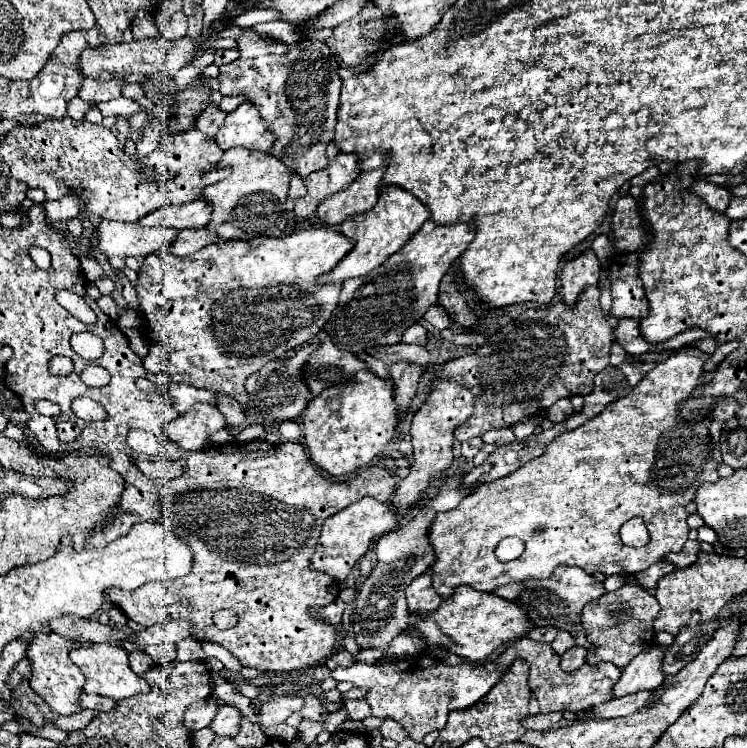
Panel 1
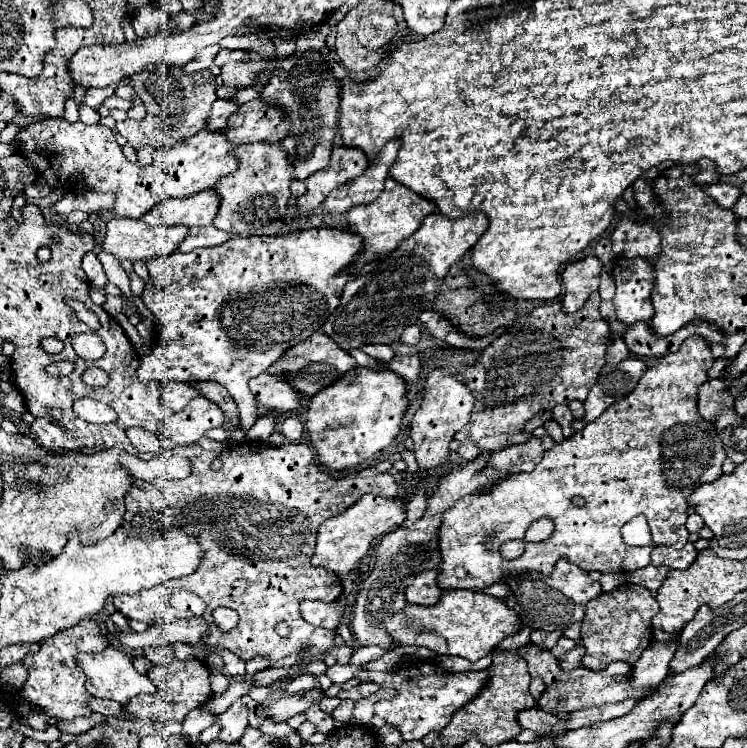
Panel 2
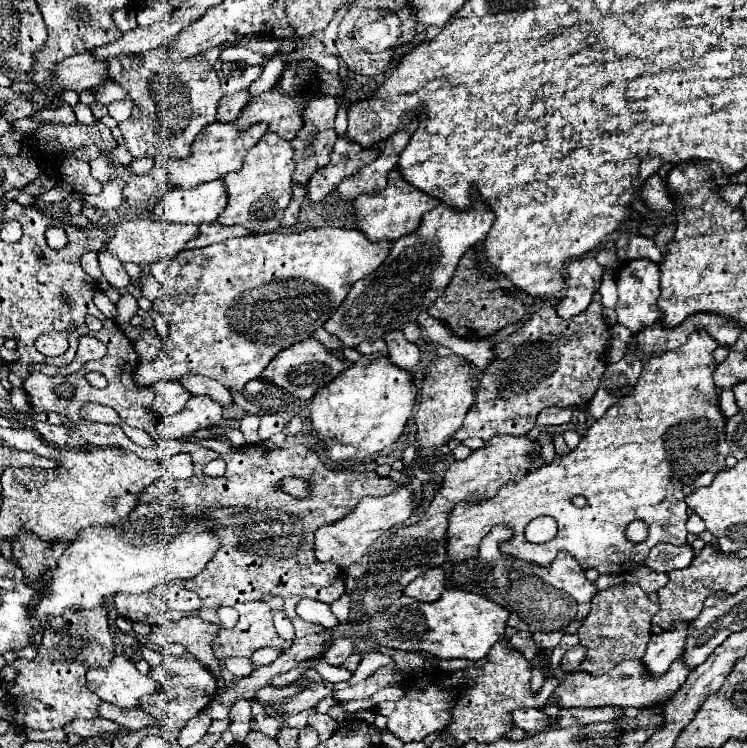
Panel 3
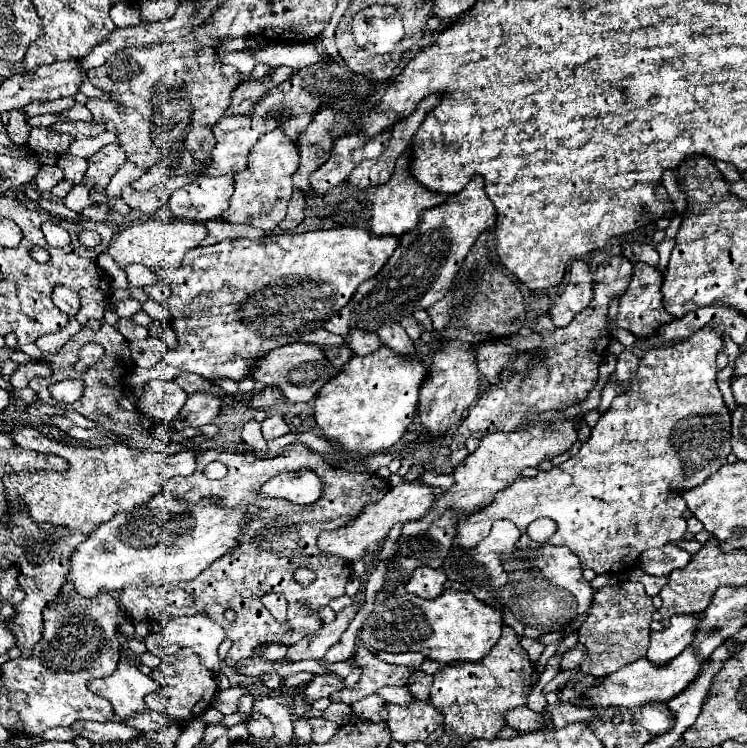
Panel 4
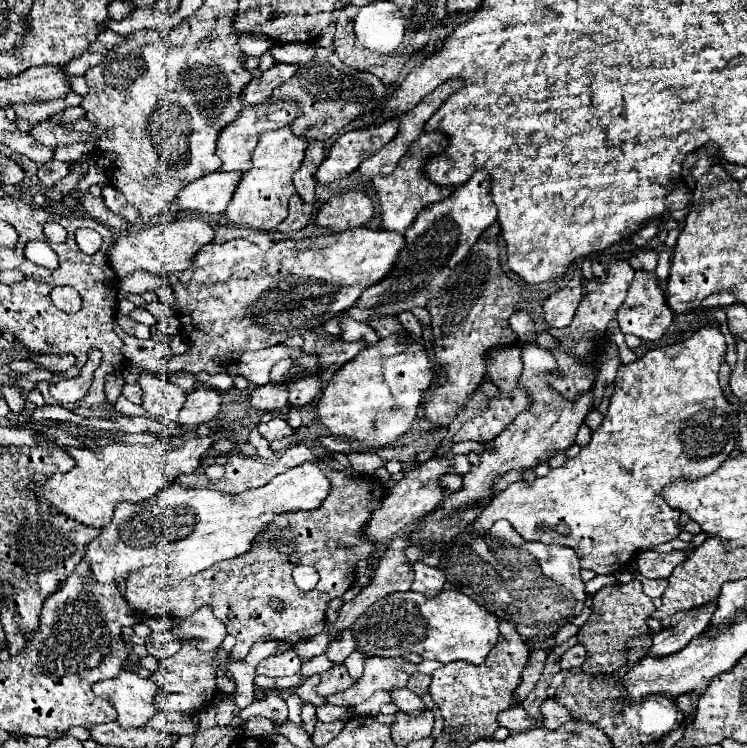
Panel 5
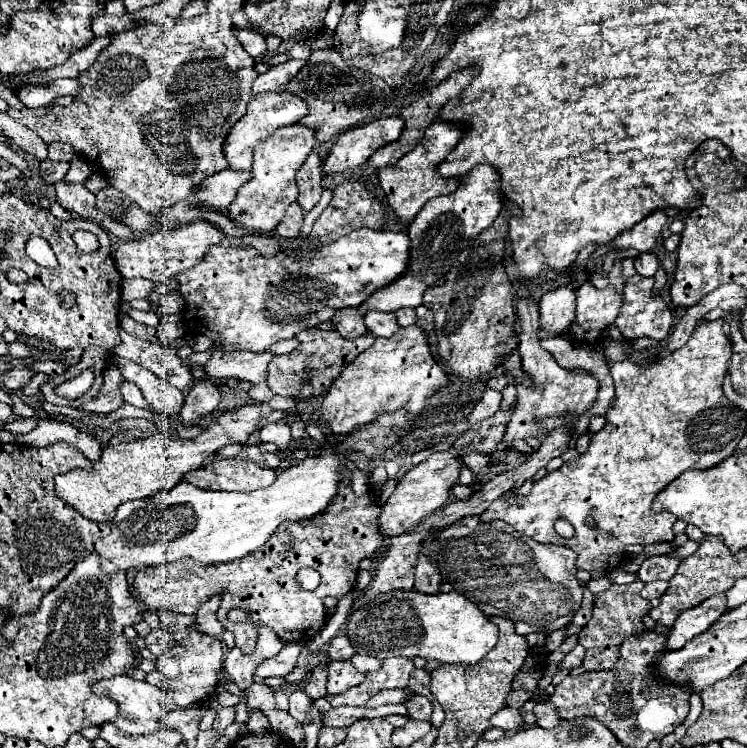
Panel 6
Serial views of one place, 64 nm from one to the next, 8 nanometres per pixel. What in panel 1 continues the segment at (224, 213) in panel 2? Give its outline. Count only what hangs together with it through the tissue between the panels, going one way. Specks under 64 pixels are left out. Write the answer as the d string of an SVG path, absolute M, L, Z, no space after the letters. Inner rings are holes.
M234 146L224 152L220 168L232 166L232 174L224 180L206 186L202 196L212 204L212 220L206 226L222 240L252 240L256 236L282 236L286 230L286 198L290 170L272 154Z

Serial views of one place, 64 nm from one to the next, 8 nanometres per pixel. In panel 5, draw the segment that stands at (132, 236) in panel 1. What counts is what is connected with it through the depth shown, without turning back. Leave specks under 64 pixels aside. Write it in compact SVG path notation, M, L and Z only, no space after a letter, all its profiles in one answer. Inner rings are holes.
M178 218L172 224L156 224L122 234L112 244L108 258L120 278L132 274L134 270L146 270L150 274L166 278L170 272L182 272L184 268L188 268L192 264L192 256L196 256L196 252L200 252L202 246L210 244L212 240L214 230L208 222L200 218Z

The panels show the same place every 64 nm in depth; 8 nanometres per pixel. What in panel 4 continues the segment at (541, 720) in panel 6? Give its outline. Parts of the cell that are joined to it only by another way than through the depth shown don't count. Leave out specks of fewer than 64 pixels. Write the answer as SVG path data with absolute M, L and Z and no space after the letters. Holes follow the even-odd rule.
M548 704L546 712L554 728L564 728L566 724L572 724L572 722L590 722L596 716L594 710L578 708L572 704L554 704L554 706Z

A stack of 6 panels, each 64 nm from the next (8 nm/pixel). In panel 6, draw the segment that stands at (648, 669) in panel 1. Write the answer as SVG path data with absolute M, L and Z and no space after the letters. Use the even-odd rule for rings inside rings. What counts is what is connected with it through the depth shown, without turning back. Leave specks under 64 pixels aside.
M716 594L704 600L700 606L682 612L666 638L666 648L668 650L682 648L688 640L700 636L700 632L706 632L712 624L716 624L716 620L726 612L728 612L728 606L724 600L724 594Z

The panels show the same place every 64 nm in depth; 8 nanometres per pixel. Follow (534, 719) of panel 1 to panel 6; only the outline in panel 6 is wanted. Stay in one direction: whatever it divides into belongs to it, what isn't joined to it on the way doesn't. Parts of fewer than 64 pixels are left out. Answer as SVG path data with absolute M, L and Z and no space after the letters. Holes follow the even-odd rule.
M502 708L500 712L496 712L490 720L490 724L494 728L502 728L504 732L514 732L514 730L520 730L522 728L522 716L516 708Z

